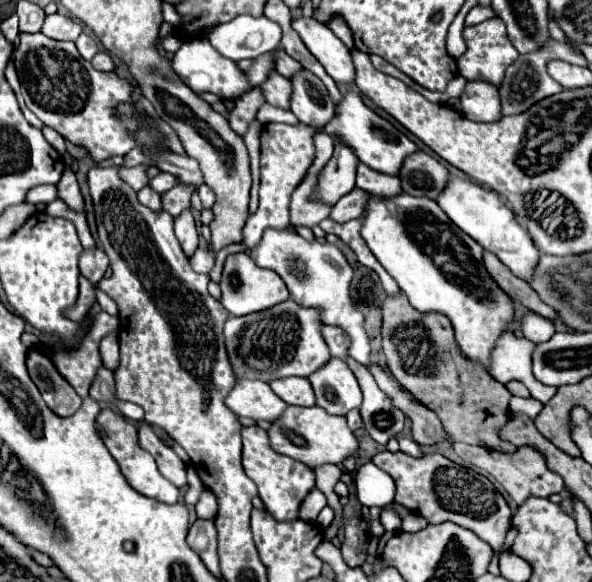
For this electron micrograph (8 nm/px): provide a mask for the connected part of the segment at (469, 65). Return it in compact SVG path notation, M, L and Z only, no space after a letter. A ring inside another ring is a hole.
M494 17L494 19L486 19L478 25L472 25L472 27L466 27L464 29L464 39L466 39L466 53L460 55L456 59L458 63L458 71L460 73L468 73L468 79L486 79L490 81L492 85L500 85L502 79L504 79L504 71L506 67L513 63L519 56L515 47L512 47L510 39L508 39L506 25L502 19Z

